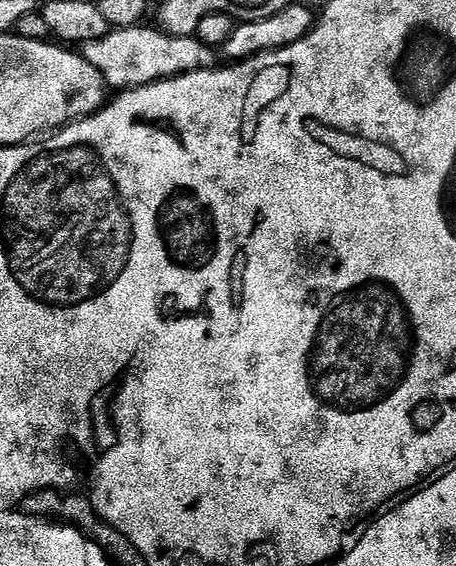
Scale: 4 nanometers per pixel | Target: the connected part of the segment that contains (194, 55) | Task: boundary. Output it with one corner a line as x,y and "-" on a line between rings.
139,24
111,29
100,40
87,42
80,53
88,64
99,70
107,85
115,91
133,90
136,86
147,86
163,82
166,78
178,78
197,70
213,70
219,65
215,47
205,46
197,36
174,38
161,28

